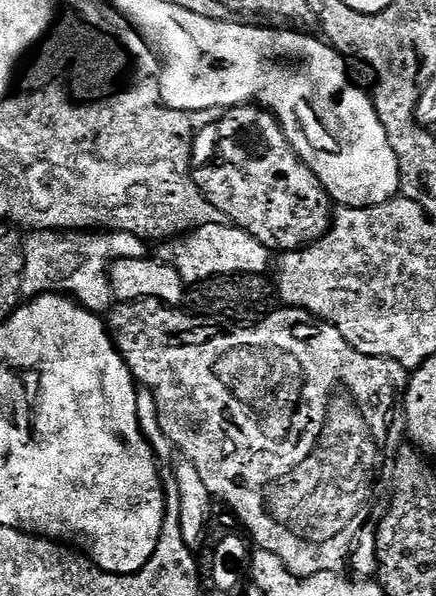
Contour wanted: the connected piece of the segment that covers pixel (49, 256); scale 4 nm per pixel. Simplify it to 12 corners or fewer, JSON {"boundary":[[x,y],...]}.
{"boundary":[[126,232],[24,237],[30,297],[60,294],[88,312],[115,304],[118,260],[143,260]]}

